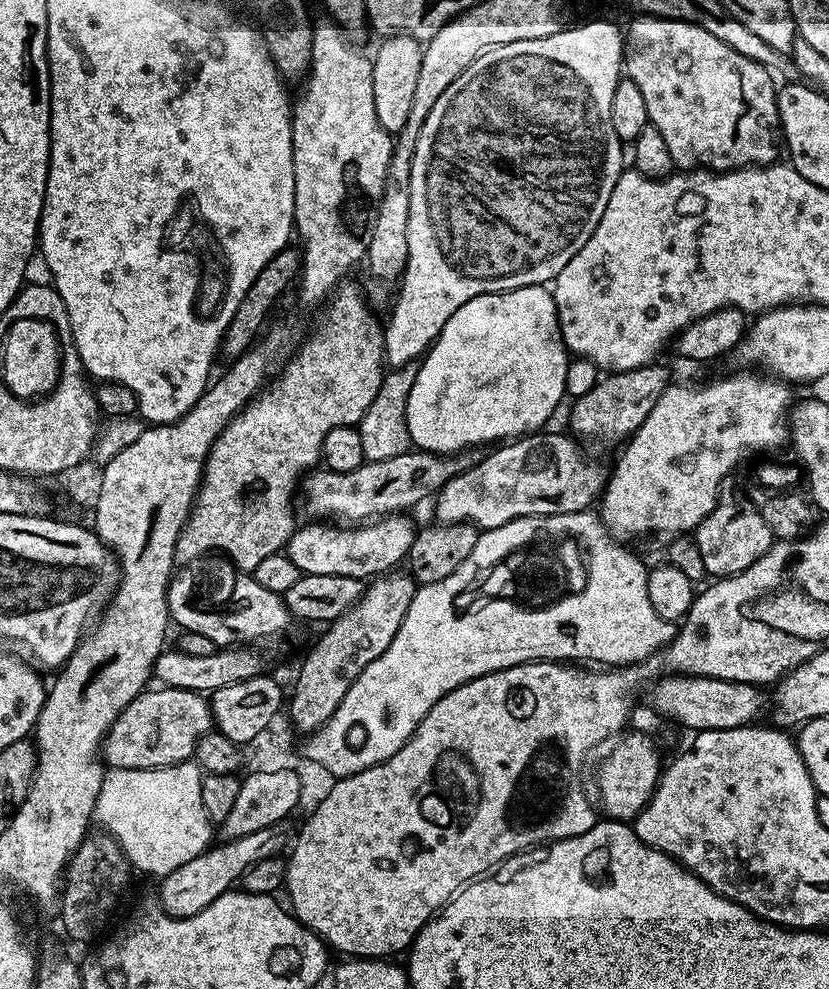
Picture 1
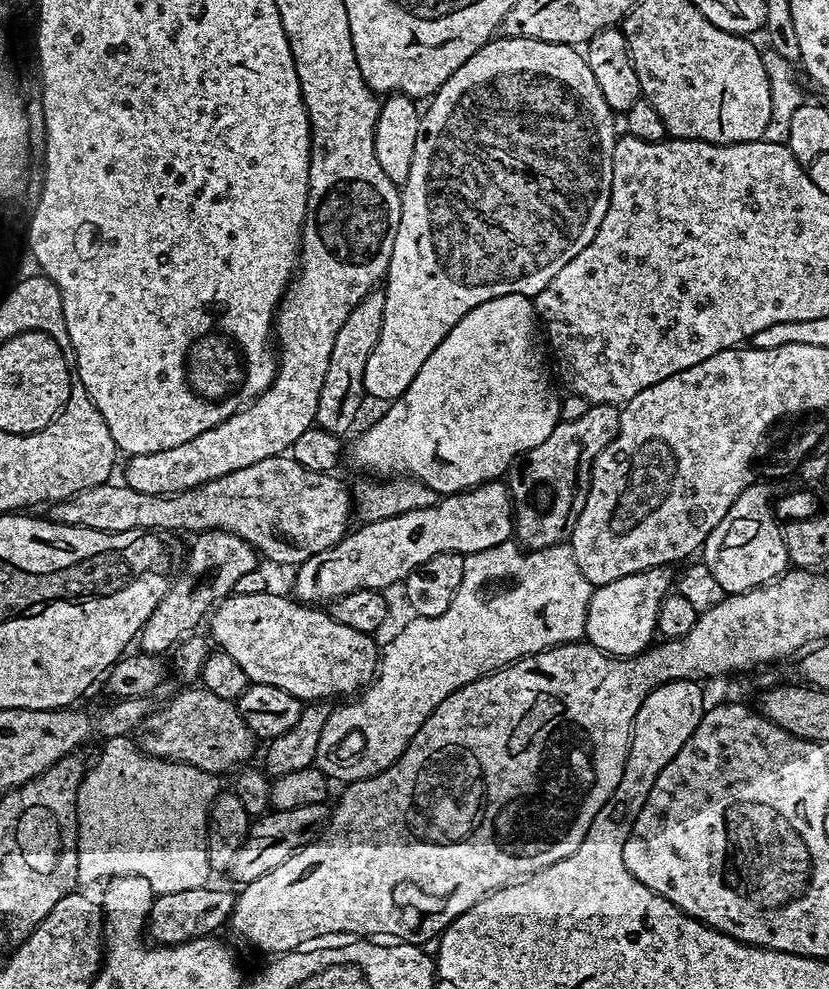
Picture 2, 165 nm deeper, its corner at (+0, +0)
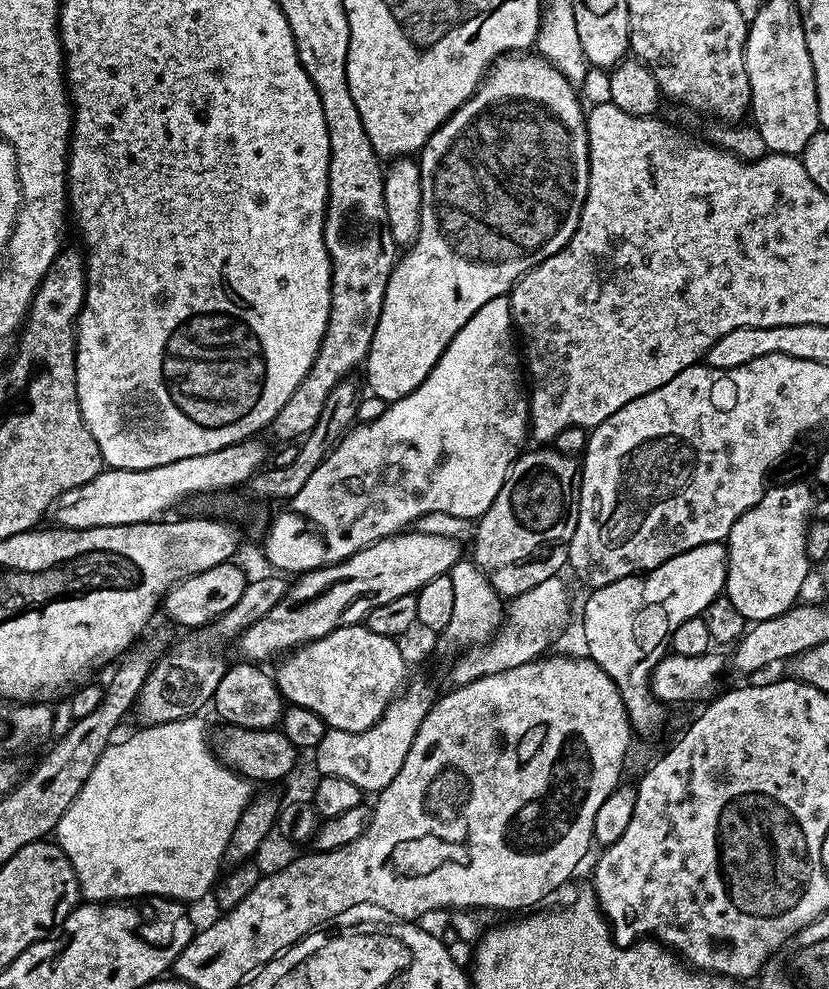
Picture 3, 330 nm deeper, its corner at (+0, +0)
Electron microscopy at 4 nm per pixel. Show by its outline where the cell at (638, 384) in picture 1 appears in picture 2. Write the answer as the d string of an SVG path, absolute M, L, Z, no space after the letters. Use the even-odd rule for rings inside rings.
M615 404L591 405L586 414L573 420L561 420L554 426L554 430L550 430L550 438L546 438L546 442L538 442L538 446L524 453L518 466L508 469L506 483L512 495L514 536L525 549L549 548L565 543L571 537L578 522L578 514L582 514L582 506L586 506L594 462L598 454L602 454L602 450L606 450L606 446L610 446L610 442L614 442L620 433L620 413L621 409Z

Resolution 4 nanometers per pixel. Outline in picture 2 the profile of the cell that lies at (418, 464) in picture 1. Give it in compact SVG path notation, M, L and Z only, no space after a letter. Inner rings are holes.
M285 454L262 458L262 462L246 466L246 470L234 470L234 474L214 478L210 482L170 496L142 494L123 482L99 484L76 493L69 500L55 501L51 505L50 516L58 524L77 524L80 528L103 532L125 532L139 528L159 530L161 533L180 532L183 528L192 532L191 534L229 532L231 536L236 536L251 548L255 548L263 559L265 556L276 564L299 566L305 564L314 554L343 540L349 531L348 516L350 518L353 515L353 493L338 477L339 475L331 472L306 470L306 466L298 466L298 462L294 462L291 455Z

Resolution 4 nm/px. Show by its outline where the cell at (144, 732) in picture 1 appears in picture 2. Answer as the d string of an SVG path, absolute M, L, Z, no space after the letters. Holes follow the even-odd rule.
M188 686L169 704L160 709L149 711L148 717L140 723L138 729L138 747L148 756L156 756L160 760L174 760L177 764L189 764L203 772L221 774L231 773L241 766L256 752L258 738L242 722L242 714L238 714L235 703L226 698L218 698L203 686Z

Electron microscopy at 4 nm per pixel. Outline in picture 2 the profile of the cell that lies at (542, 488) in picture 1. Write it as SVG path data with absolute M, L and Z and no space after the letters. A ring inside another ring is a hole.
M489 480L488 483L480 484L477 488L468 488L465 492L445 495L436 505L428 509L410 510L408 513L398 514L397 517L386 518L373 524L361 523L358 528L357 532L349 531L343 540L314 554L305 564L295 569L295 599L309 606L324 606L342 598L342 594L350 594L359 588L388 590L391 584L399 585L403 582L413 570L422 566L422 562L434 558L434 554L443 552L467 554L478 550L490 550L490 546L498 546L513 535L512 495L508 492L507 483Z

